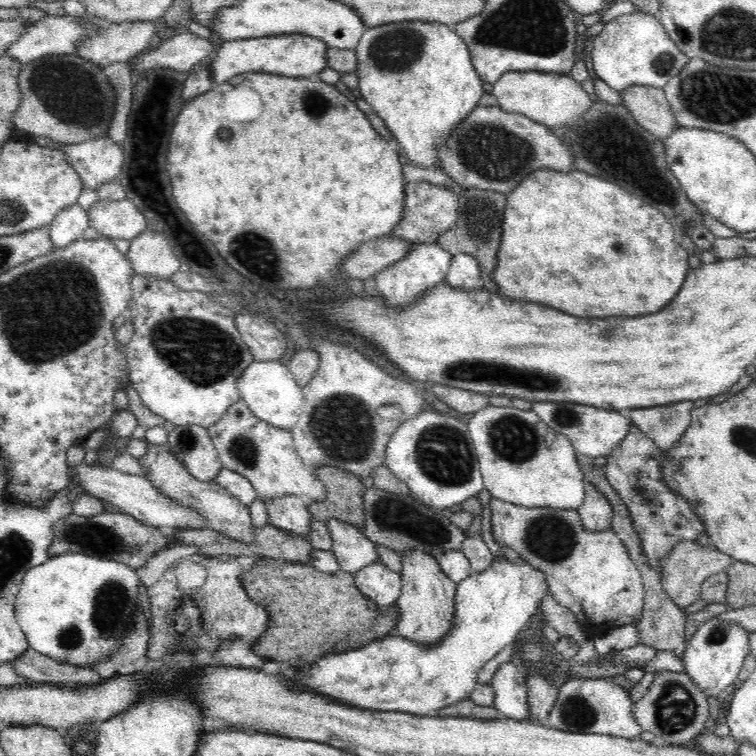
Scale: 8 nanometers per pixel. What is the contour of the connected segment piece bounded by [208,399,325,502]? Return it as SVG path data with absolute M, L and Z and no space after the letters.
M242 399L232 404L208 432L223 466L247 478L261 501L284 495L302 495L310 501L325 499L324 483L304 466L294 448L291 430L274 427L257 418Z

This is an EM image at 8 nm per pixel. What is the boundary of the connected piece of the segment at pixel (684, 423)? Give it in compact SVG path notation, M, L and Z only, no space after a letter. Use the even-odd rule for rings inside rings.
M693 401L670 403L651 408L630 409L633 424L646 433L663 453L679 443L691 424Z

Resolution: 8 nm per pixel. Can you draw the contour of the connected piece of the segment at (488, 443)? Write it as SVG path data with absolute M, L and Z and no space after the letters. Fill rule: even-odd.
M488 405L467 424L477 451L483 485L491 496L528 508L579 510L585 497L585 476L570 439L548 427L531 409Z

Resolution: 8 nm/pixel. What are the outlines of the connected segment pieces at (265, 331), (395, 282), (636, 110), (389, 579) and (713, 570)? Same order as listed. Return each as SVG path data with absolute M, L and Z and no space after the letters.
M238 314L235 318L238 330L242 332L244 343L250 349L256 362L268 362L268 360L280 360L286 352L286 340L284 334L270 322L262 318L252 318Z
M438 242L414 243L403 259L376 273L374 278L376 278L378 292L394 308L398 308L400 304L412 304L420 294L430 292L432 288L446 280L446 273L452 257L453 254L440 247Z
M628 87L621 92L621 99L636 122L662 142L678 127L663 88Z
M381 561L361 568L354 575L356 587L374 601L382 613L397 602L401 593L401 576Z
M684 541L674 547L670 556L662 558L662 562L659 563L661 566L659 574L663 589L670 595L674 603L684 610L700 598L702 583L709 576L726 571L732 563L734 560L730 556L719 552L714 546L705 546L697 541Z

